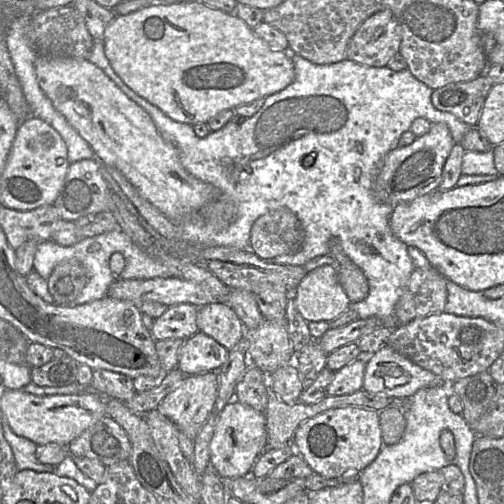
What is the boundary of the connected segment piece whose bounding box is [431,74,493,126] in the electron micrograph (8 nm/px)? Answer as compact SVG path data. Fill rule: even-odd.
M481 74L474 80L450 83L433 90L431 101L436 109L451 113L470 126L477 126L492 86L491 80Z

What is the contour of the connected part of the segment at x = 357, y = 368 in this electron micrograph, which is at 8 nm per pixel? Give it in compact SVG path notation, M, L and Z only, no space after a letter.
M366 356L357 358L340 370L334 372L332 382L327 388L327 396L352 394L363 388Z

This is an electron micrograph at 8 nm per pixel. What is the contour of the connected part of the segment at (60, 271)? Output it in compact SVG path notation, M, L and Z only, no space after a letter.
M76 259L60 262L48 279L48 290L54 303L66 306L72 303L87 283L83 264Z

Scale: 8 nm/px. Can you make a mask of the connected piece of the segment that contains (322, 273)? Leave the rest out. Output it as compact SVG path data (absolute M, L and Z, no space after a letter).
M325 264L308 272L291 297L307 322L331 322L352 304L340 284L336 265Z

